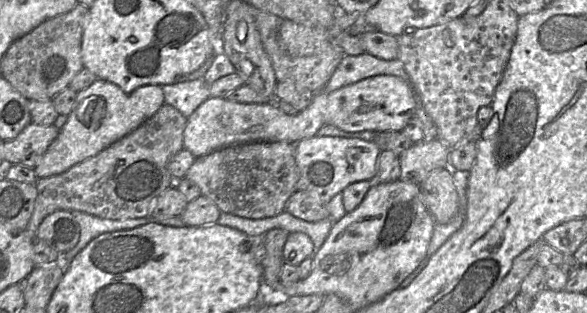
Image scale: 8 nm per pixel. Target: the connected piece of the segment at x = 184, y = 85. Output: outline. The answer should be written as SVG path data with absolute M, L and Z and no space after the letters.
M203 78L164 85L164 101L188 118L210 97L208 86Z

